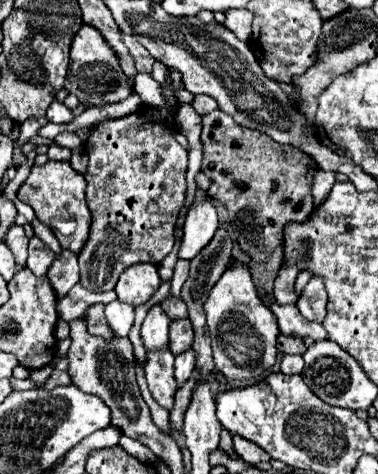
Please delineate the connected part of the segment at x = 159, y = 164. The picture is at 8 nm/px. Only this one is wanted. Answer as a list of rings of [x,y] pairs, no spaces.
[[[170,70],[170,86],[162,88],[164,96],[168,100],[168,108],[156,110],[154,114],[138,112],[128,114],[116,120],[102,122],[92,128],[88,140],[86,140],[86,152],[90,156],[88,172],[86,172],[86,202],[92,214],[92,226],[90,226],[90,238],[84,244],[82,252],[78,254],[80,262],[80,284],[90,292],[108,292],[114,290],[118,276],[122,270],[126,270],[132,264],[138,262],[152,262],[160,264],[174,246],[174,226],[178,220],[178,214],[184,206],[186,198],[186,166],[188,166],[188,154],[186,150],[174,140],[176,134],[176,110],[178,102],[174,98],[176,88],[184,88],[180,74]]]

